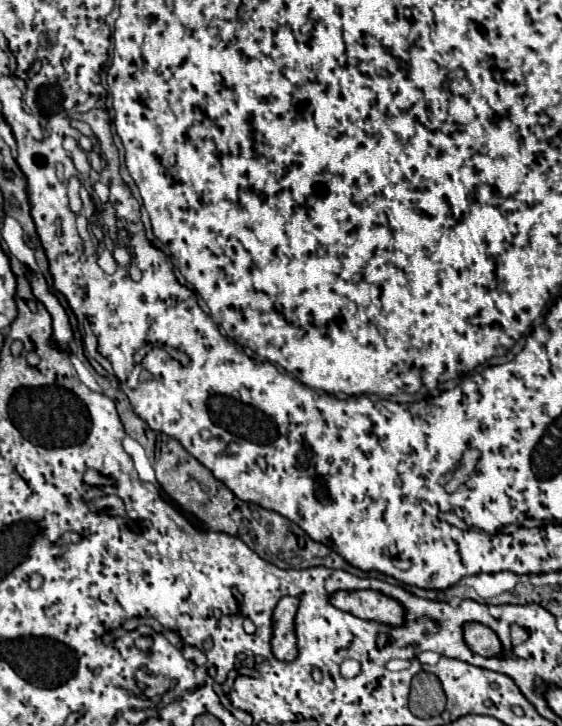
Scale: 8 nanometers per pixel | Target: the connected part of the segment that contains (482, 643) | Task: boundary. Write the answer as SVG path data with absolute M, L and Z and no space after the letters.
M476 622L464 624L464 640L472 652L476 652L484 658L500 656L504 652L498 634L482 624L476 624Z

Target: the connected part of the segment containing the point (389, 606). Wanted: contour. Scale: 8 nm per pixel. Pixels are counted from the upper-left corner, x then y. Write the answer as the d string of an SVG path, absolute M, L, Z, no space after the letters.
M374 590L336 592L332 596L332 604L358 618L378 620L380 624L390 624L390 626L402 624L402 618L404 618L404 610L398 602Z

